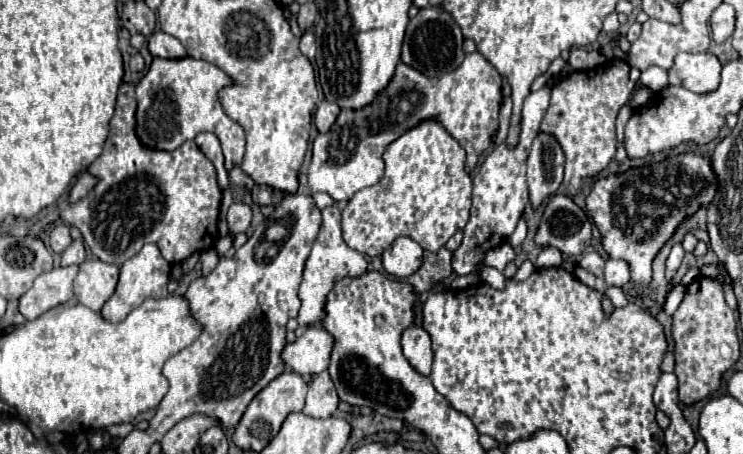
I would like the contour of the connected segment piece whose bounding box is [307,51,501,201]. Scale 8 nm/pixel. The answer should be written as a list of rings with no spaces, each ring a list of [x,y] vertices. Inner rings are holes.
[[[477,51],[469,53],[459,69],[455,69],[453,73],[447,73],[445,77],[439,77],[437,81],[429,81],[425,75],[417,73],[415,69],[409,69],[409,65],[399,63],[393,81],[377,95],[377,99],[371,105],[363,107],[361,111],[349,111],[349,109],[341,111],[333,129],[329,129],[329,133],[317,135],[317,139],[313,141],[313,159],[307,167],[307,185],[309,185],[311,193],[325,191],[335,201],[351,199],[353,193],[357,193],[363,187],[375,185],[383,177],[385,165],[383,165],[381,155],[387,149],[387,145],[391,141],[395,141],[401,133],[405,133],[407,129],[417,125],[417,121],[423,121],[425,117],[437,117],[437,121],[441,121],[445,125],[445,129],[449,129],[449,133],[457,141],[461,141],[461,145],[467,151],[467,169],[473,171],[479,155],[489,147],[491,133],[495,133],[495,129],[499,127],[499,123],[497,123],[499,105],[501,105],[501,75]]]

